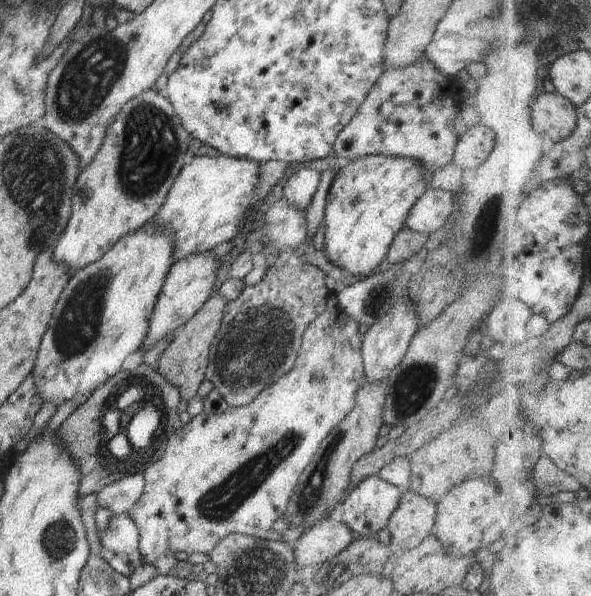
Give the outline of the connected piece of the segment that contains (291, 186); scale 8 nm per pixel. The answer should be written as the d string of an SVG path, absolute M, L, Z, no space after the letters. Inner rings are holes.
M308 165L300 168L296 174L292 174L283 186L283 196L286 202L292 204L296 210L304 212L312 202L320 175L321 173L310 169Z

